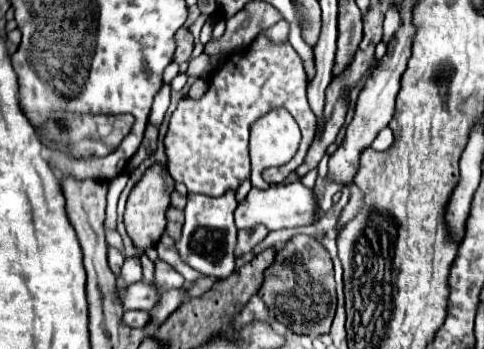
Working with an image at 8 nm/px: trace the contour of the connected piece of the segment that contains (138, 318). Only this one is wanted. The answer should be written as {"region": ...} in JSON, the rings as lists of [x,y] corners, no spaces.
{"region":[[[126,310],[122,316],[122,322],[130,328],[142,328],[142,326],[146,326],[148,320],[150,320],[150,314],[148,312],[142,314],[140,310]]]}

